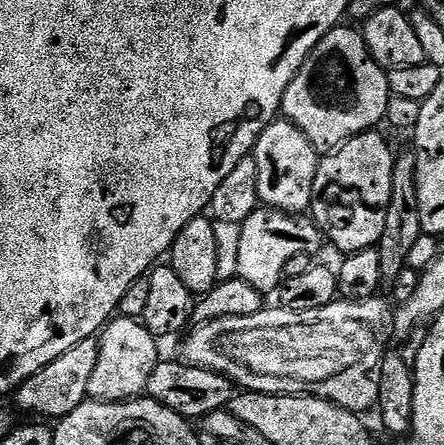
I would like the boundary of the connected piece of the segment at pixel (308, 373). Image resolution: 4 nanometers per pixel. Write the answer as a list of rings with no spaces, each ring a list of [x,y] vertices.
[[[340,299],[322,309],[309,309],[306,313],[273,305],[253,315],[218,317],[209,323],[193,326],[183,336],[182,359],[191,366],[225,375],[233,385],[245,391],[267,395],[312,395],[315,399],[325,399],[347,411],[365,413],[378,404],[382,361],[389,354],[388,342],[396,331],[396,319],[382,299]]]

